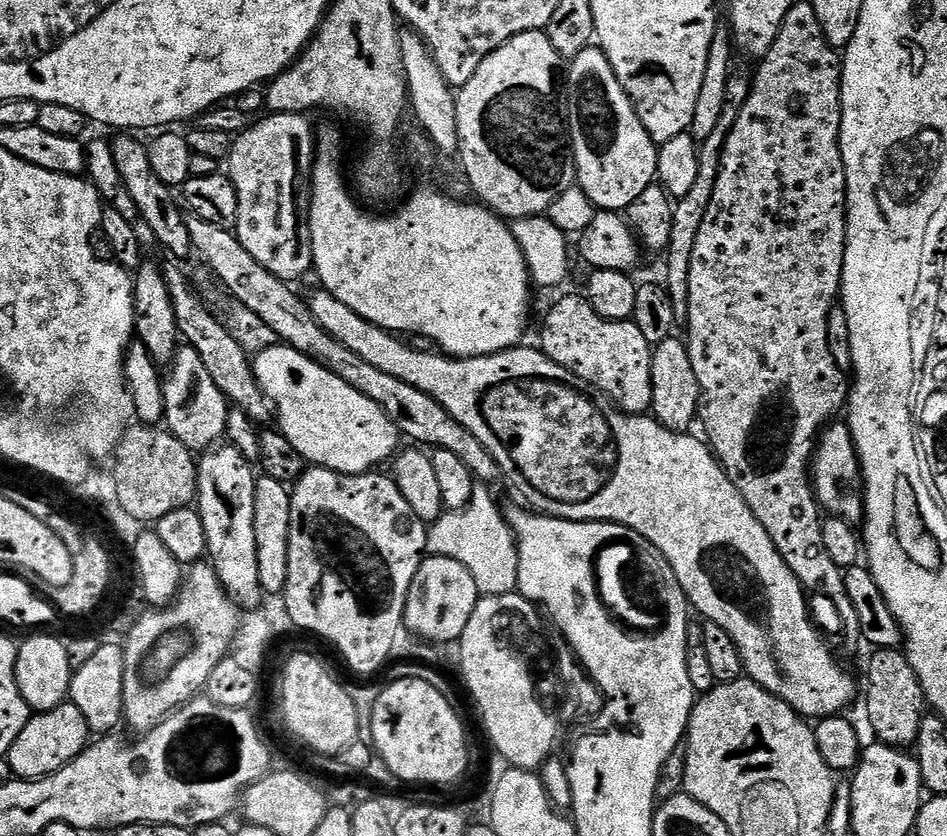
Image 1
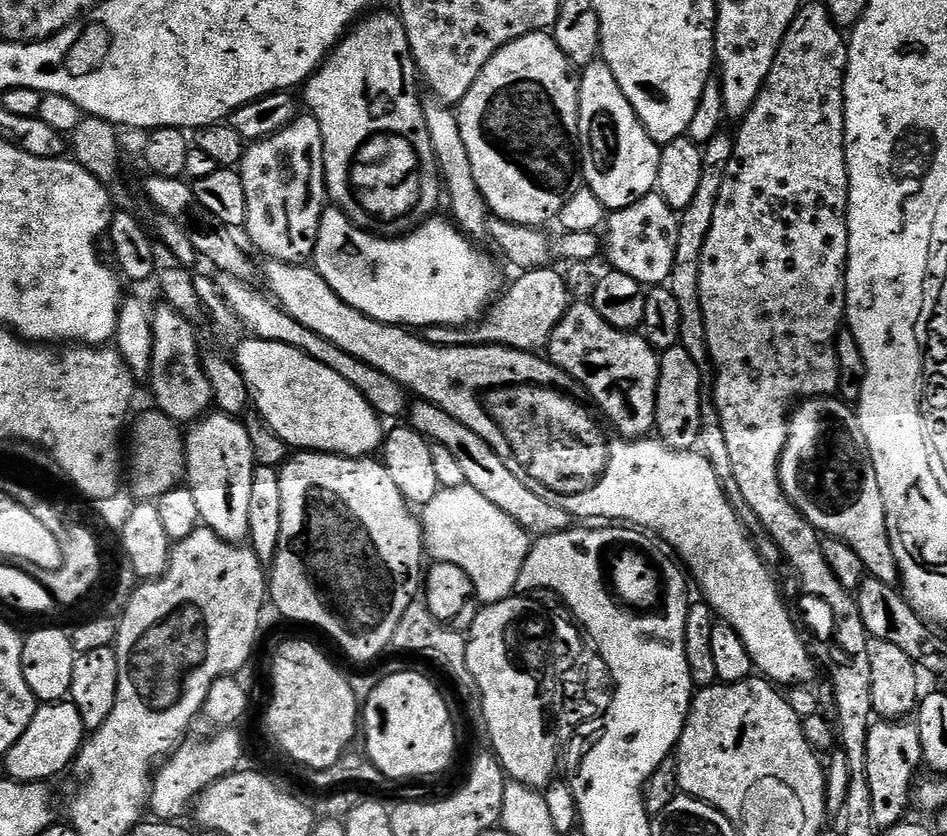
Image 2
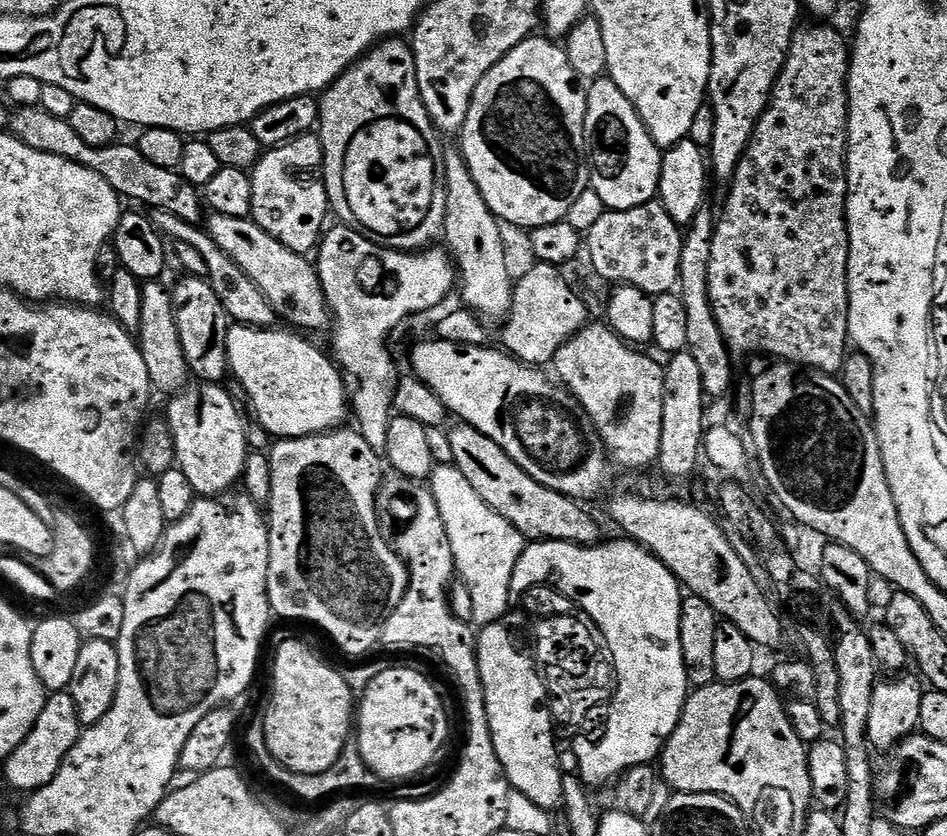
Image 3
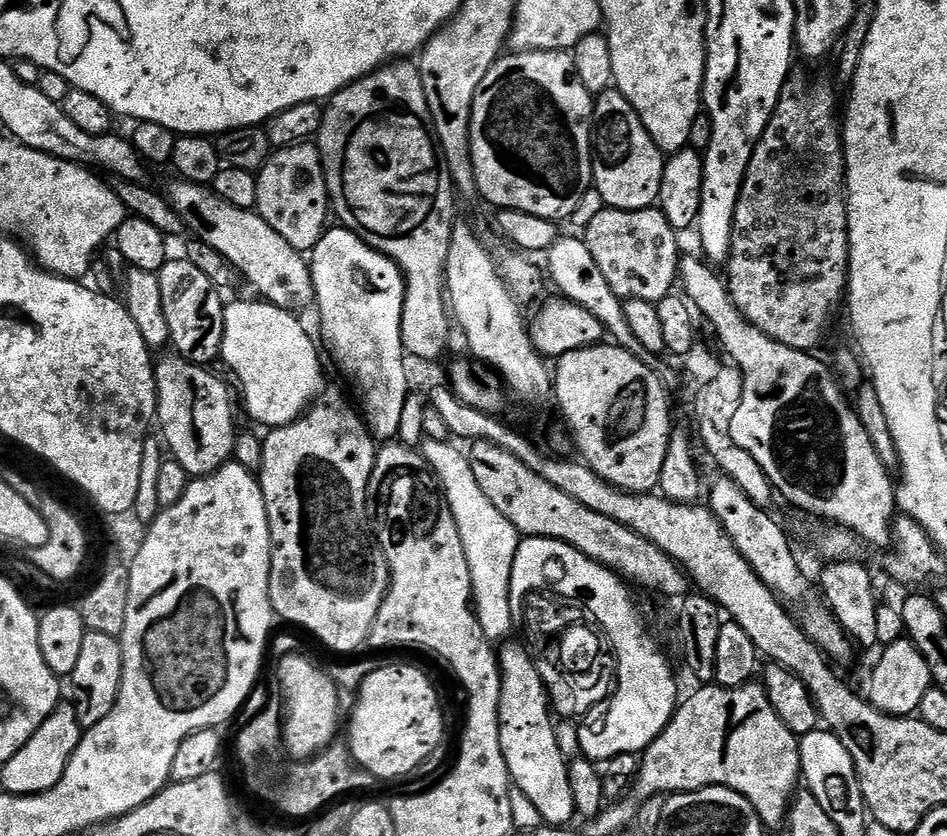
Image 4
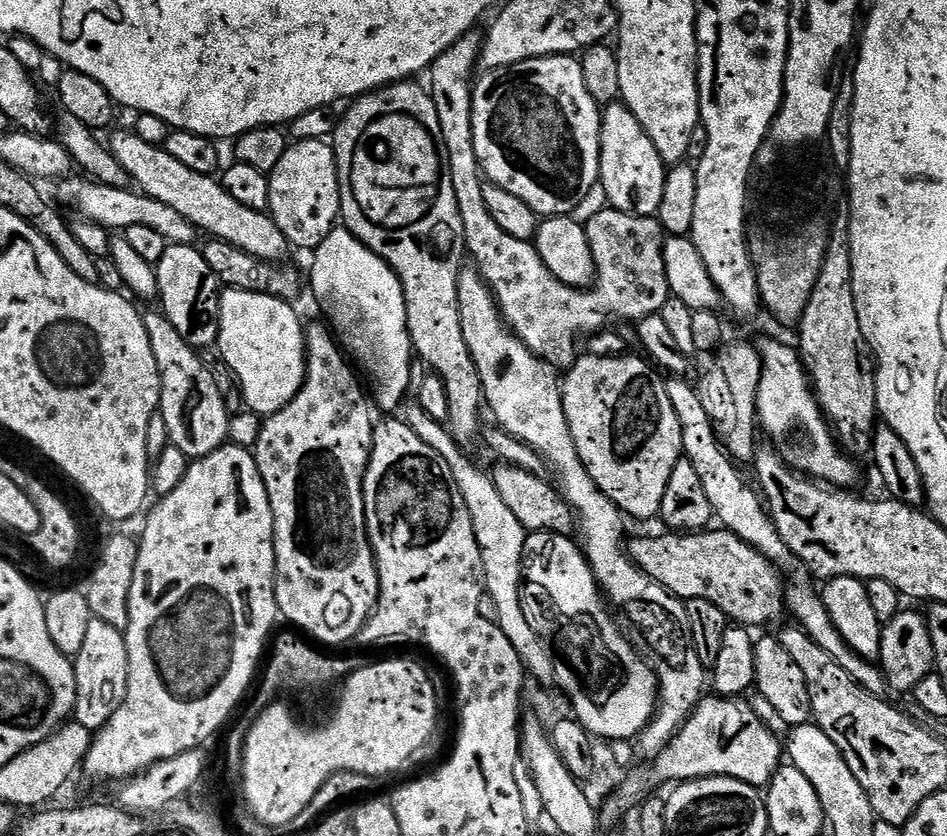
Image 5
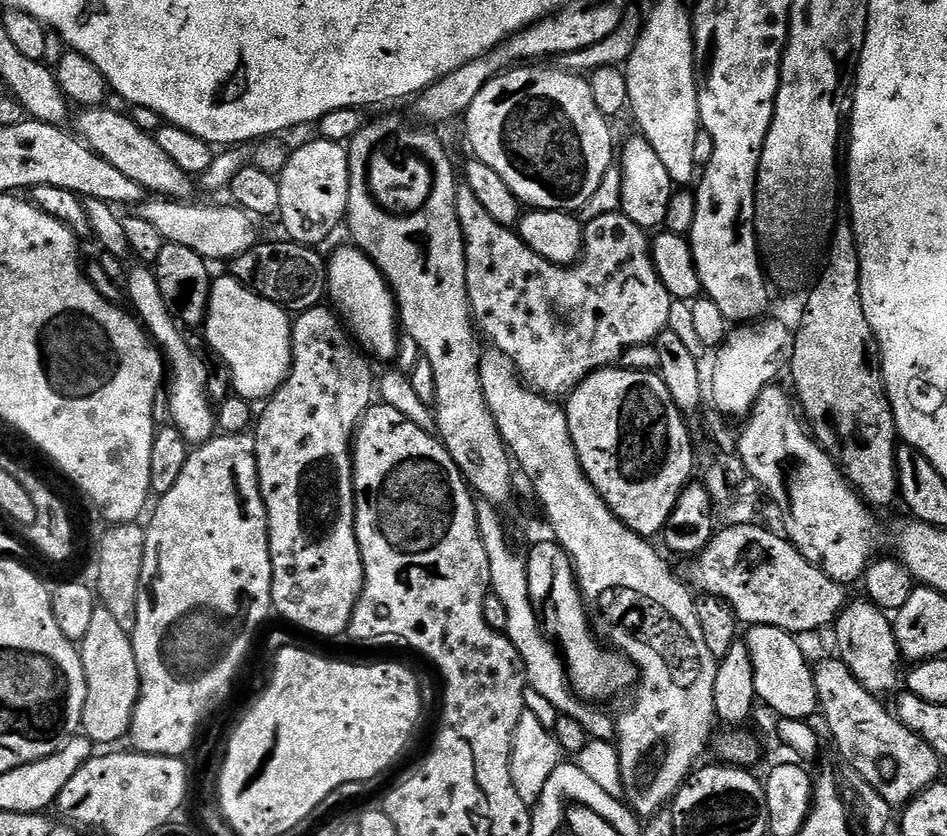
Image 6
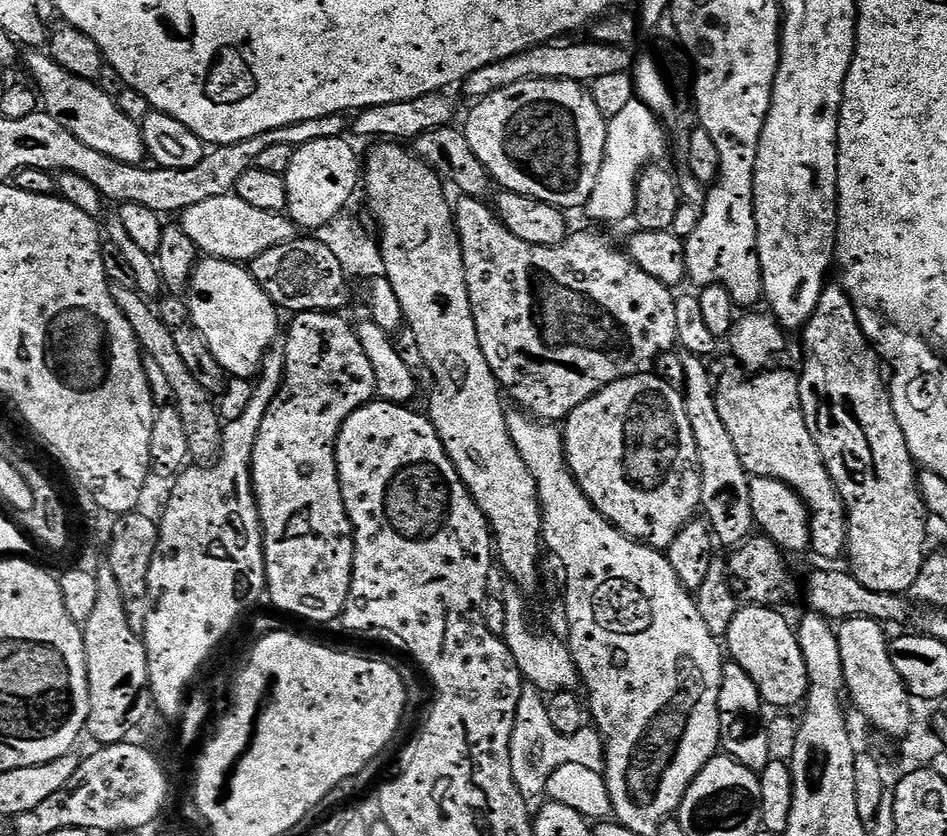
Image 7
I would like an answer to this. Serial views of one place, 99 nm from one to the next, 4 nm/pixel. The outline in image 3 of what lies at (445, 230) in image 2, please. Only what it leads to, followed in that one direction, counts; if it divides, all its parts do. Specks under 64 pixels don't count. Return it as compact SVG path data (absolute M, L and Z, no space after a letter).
M336 226L330 232L318 245L320 281L334 321L330 328L330 352L341 373L349 381L360 383L350 388L350 412L353 417L356 415L355 427L375 452L384 454L394 417L392 399L398 376L392 352L388 349L388 335L407 316L428 312L438 307L451 292L453 295L458 273L451 255L444 250L439 252L436 246L417 252L383 248L352 228Z

